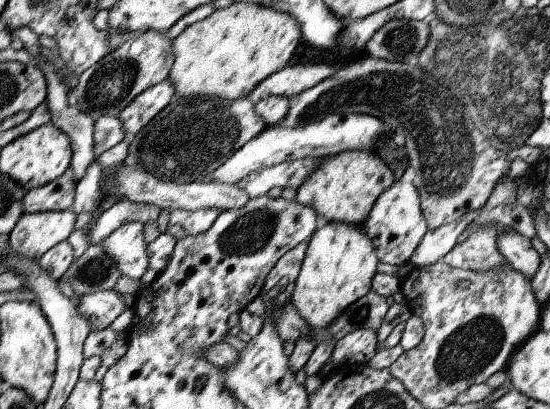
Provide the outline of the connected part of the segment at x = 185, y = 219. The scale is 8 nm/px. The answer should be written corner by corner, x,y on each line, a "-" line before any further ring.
216,208
200,209
195,211
186,211
176,209
170,212
170,219
167,225
166,233
170,233
176,240
186,238
187,236
206,232
218,215
220,210

